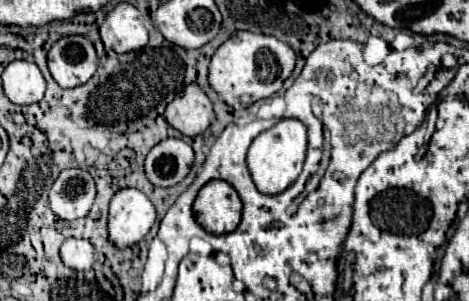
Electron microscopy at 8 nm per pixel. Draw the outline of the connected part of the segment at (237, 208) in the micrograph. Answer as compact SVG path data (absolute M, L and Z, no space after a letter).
M223 180L207 182L193 202L195 220L209 234L233 232L241 222L241 208L239 194Z

